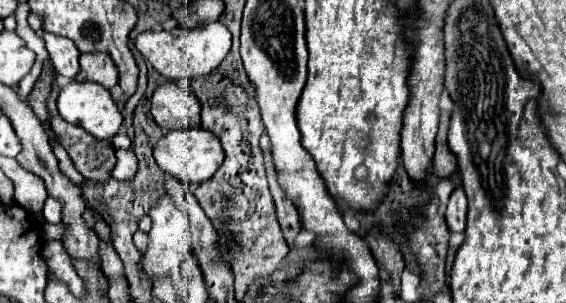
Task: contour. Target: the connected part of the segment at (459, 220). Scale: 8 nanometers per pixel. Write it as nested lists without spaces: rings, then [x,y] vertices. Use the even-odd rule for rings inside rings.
[[[457,187],[447,203],[447,211],[445,211],[445,221],[447,227],[455,233],[465,231],[465,215],[467,215],[467,197],[463,193],[461,187]]]

